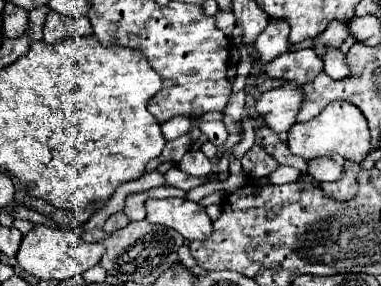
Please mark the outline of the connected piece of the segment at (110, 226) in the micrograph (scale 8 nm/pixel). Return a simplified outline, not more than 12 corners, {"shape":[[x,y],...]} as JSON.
{"shape":[[125,212],[107,218],[103,230],[107,234],[125,228],[131,220]]}

